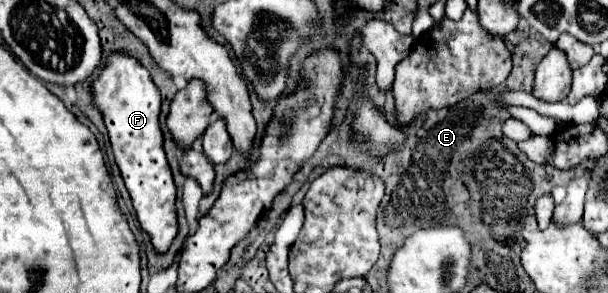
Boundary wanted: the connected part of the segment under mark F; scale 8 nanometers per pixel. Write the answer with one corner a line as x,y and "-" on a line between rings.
113,51
99,77
91,83
93,107
101,111
109,133
115,163
121,169
125,187
133,199
137,221
151,237
157,253
165,253
177,235
177,189
163,151
163,135
159,129
159,89
151,81
149,71
131,55

